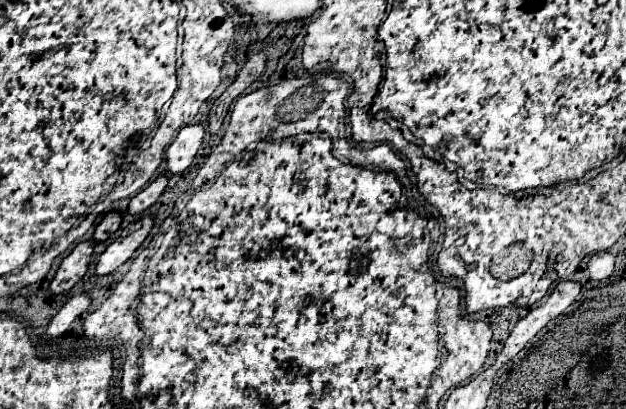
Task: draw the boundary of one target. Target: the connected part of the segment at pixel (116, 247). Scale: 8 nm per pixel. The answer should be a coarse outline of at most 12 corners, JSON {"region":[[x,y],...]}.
{"region":[[152,216],[128,224],[100,256],[96,274],[116,270],[148,238]]}

